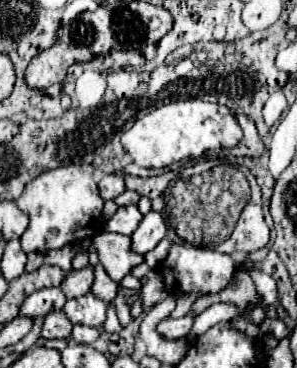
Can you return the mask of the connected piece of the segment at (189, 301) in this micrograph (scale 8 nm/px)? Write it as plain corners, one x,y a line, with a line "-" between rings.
191,292
191,294
179,294
179,302
177,302
175,310
173,310
169,316
171,316
171,318
185,316
185,314
191,310
191,306
193,306
195,298
199,298
199,296
201,296
201,294
195,294
195,292

